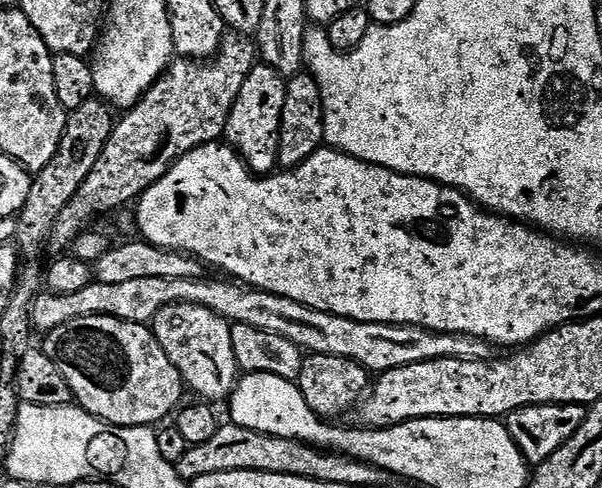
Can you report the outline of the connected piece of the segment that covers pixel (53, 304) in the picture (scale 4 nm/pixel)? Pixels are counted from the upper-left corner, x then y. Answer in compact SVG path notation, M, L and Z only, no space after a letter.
M135 278L132 282L122 282L116 286L92 282L85 289L79 290L78 293L71 293L66 296L41 294L37 297L37 301L33 306L32 327L38 333L44 334L55 330L55 326L63 326L63 322L71 322L75 318L83 318L84 316L114 316L127 322L149 324L155 318L155 314L159 314L159 310L163 310L163 306L168 304L198 304L199 306L207 306L207 310L219 314L233 324L246 324L247 326L255 326L255 330L271 330L271 334L283 334L283 338L291 338L291 342L295 342L295 346L299 346L306 353L319 356L338 356L339 358L354 360L373 374L380 374L403 366L411 366L415 362L427 362L439 358L491 360L495 356L494 345L474 336L456 336L450 332L432 332L426 328L407 326L406 324L368 324L367 322L359 322L351 318L320 312L314 308L303 306L291 298L283 298L270 292L263 292L260 288L250 288L240 282L232 282L227 278L217 278L221 280L205 279Z

